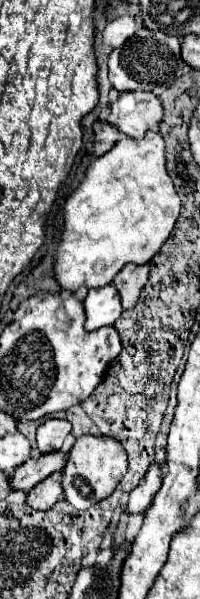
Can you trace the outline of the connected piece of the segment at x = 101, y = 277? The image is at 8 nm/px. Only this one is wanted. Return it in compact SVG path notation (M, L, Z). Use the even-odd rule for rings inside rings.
M147 131L147 135L143 139L133 139L133 137L127 137L127 135L121 135L121 139L115 143L115 147L111 151L107 151L105 155L97 157L89 169L87 169L87 177L81 181L81 185L75 189L75 193L71 193L71 197L65 201L65 231L63 231L63 241L57 249L57 255L55 255L55 277L59 281L59 285L67 291L77 291L81 285L85 287L103 287L103 285L109 285L113 281L113 277L127 265L127 263L137 263L137 265L143 265L145 261L149 261L153 255L157 255L163 247L163 243L169 239L175 223L177 223L177 217L179 217L179 211L181 211L181 199L177 195L177 189L173 185L173 179L167 175L167 167L165 167L165 139L159 131Z

